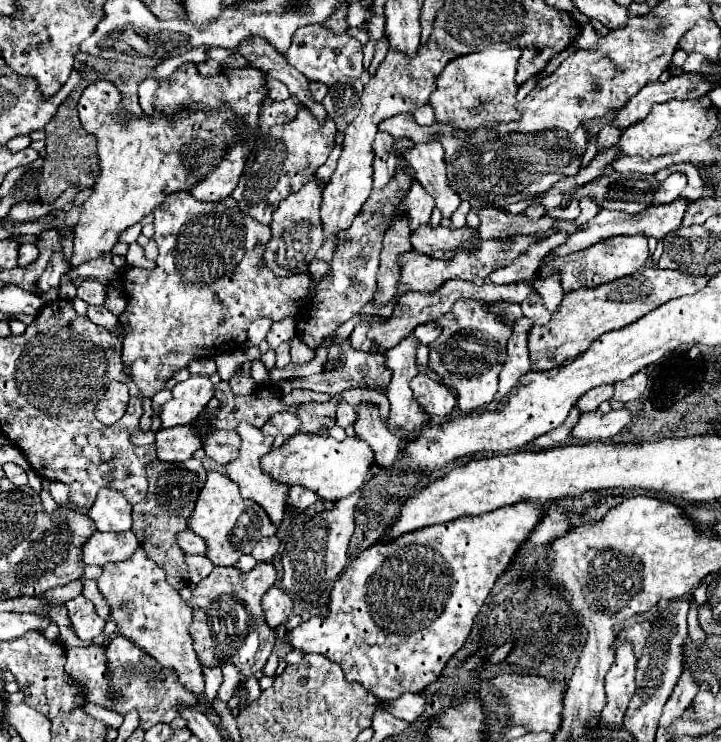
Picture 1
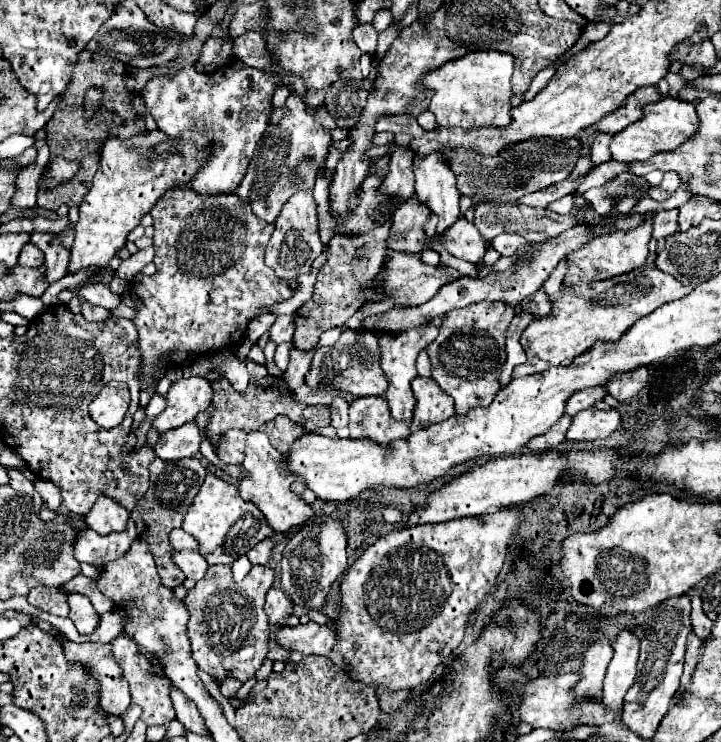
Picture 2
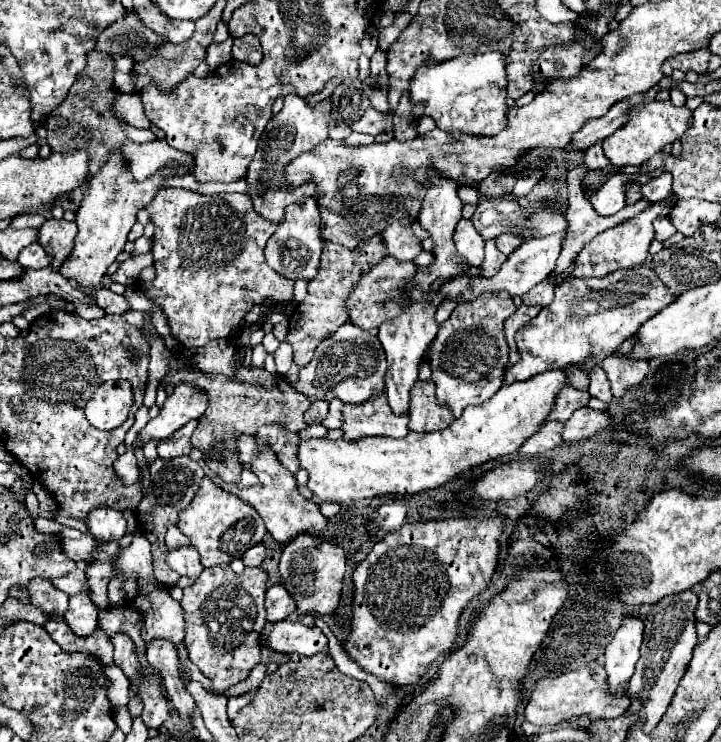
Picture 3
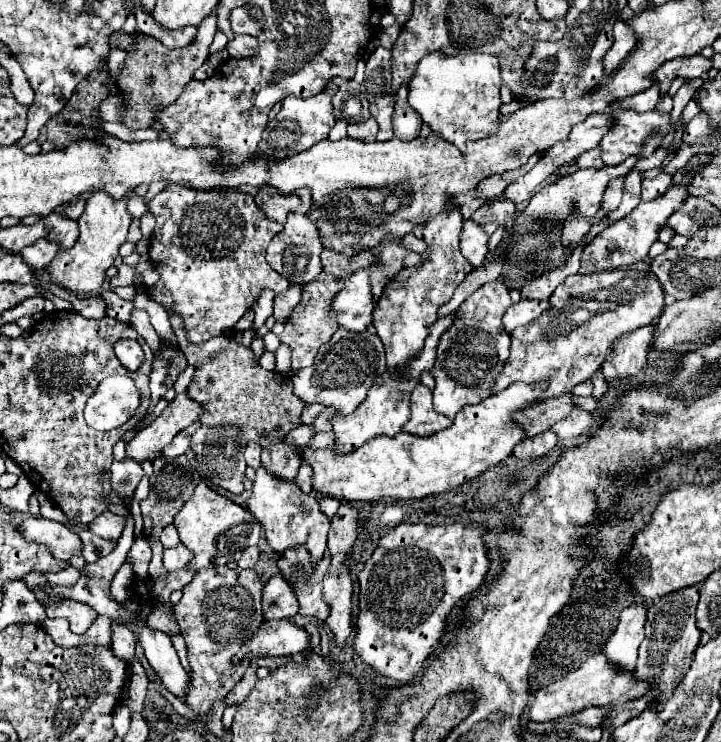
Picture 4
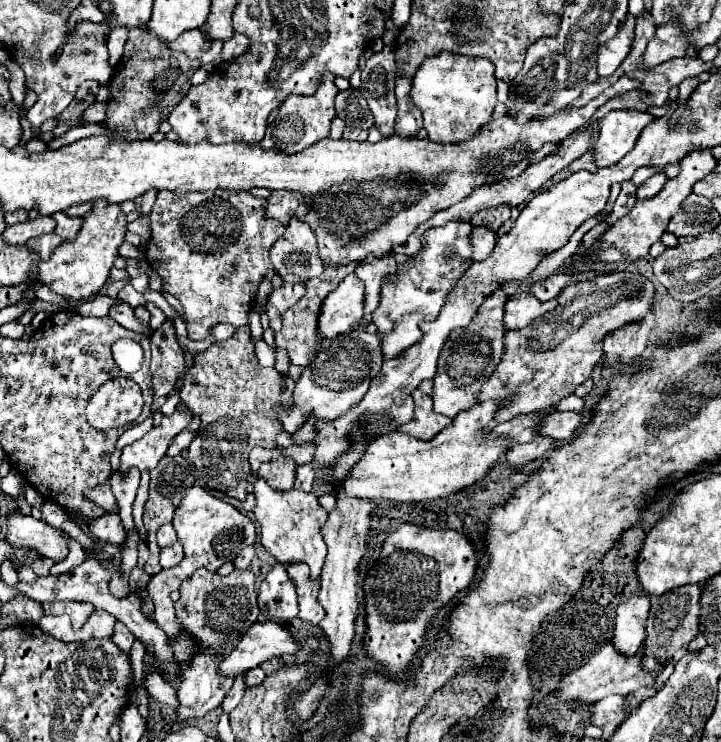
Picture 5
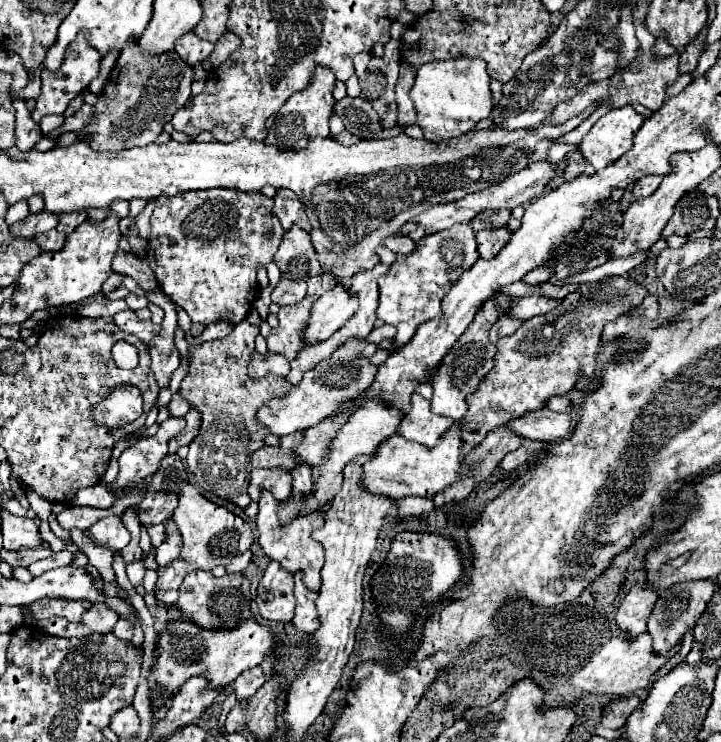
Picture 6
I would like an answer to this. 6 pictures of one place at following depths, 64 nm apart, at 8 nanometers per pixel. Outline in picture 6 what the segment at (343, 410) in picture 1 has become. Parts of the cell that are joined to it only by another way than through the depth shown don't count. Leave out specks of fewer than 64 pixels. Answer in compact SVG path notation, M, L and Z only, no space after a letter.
M300 430L288 436L280 437L280 447L286 449L292 449L298 446L303 439L304 439L304 432L303 430Z

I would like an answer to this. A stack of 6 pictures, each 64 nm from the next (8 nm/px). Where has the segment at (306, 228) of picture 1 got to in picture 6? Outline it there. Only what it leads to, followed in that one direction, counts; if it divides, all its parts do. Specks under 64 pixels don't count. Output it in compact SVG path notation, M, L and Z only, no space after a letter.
M292 226L292 230L284 234L274 262L290 280L306 280L322 274L318 256L310 242L310 234L298 226Z

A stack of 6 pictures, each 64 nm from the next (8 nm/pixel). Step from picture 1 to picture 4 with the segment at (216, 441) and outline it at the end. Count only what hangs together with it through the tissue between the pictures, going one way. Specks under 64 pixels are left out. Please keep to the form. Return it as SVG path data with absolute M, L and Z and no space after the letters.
M248 444L246 446L246 464L252 466L254 470L260 468L260 452L262 452L260 444Z

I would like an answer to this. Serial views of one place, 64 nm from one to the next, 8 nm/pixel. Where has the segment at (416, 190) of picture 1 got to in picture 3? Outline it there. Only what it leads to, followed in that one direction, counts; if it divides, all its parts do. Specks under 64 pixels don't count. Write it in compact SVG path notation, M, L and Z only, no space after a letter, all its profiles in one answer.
M392 222L384 232L382 232L382 240L386 244L386 252L388 256L406 262L416 258L422 248L420 248L420 240L414 236L412 232L412 224L402 224L402 222Z

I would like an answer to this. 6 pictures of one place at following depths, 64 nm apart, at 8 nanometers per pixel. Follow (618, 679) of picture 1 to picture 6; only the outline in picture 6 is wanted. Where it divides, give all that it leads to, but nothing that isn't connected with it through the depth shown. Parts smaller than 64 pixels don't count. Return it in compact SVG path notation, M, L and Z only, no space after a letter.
M638 582L630 588L630 592L622 600L618 616L616 616L616 622L622 630L622 634L636 638L638 634L642 634L646 630L648 616L654 608L658 596L660 594L648 582Z

